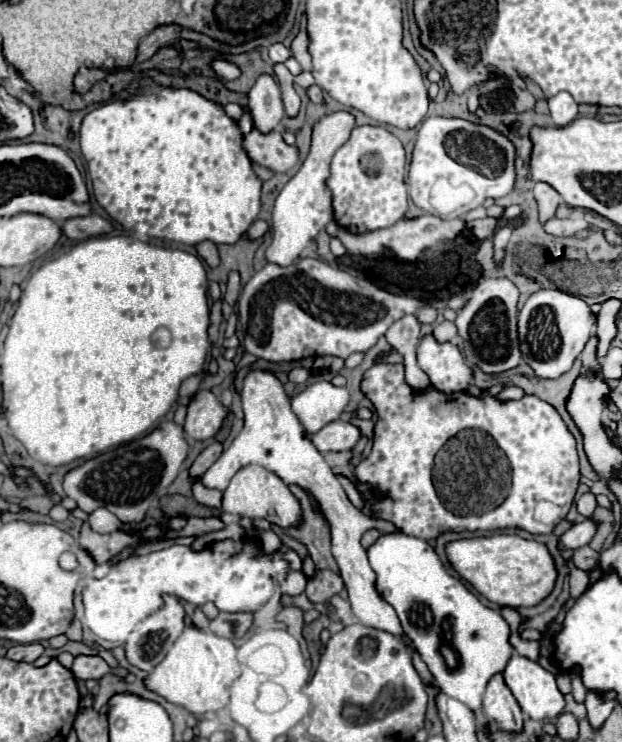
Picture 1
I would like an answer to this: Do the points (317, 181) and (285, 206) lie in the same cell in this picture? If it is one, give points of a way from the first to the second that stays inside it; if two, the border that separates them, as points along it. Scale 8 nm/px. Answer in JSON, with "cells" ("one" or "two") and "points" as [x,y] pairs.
{"cells":"one","points":[[303,198]]}

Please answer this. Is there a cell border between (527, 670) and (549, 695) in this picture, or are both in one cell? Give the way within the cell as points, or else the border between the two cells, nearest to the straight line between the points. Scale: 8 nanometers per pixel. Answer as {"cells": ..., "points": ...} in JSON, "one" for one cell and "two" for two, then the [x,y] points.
{"cells":"one","points":[[538,683]]}

